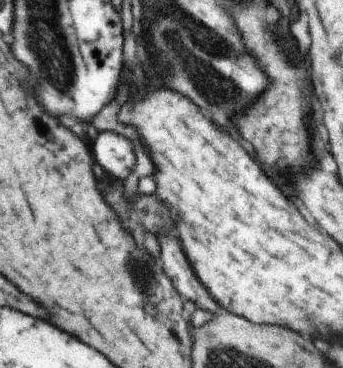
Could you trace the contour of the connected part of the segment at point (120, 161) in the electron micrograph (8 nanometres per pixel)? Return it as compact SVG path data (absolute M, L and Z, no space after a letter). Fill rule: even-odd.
M109 131L101 134L95 142L95 158L107 174L125 180L137 166L137 156L129 138Z

